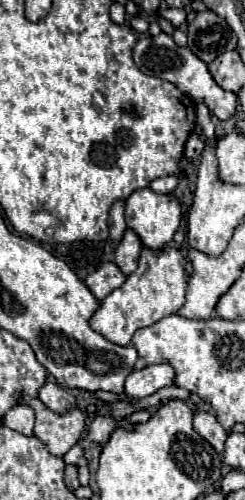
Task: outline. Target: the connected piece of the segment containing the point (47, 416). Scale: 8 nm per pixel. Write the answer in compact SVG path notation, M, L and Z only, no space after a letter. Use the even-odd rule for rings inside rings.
M21 395L19 403L31 405L35 411L33 434L56 457L63 457L85 433L85 415L81 409L75 409L65 415L49 411L37 397Z

